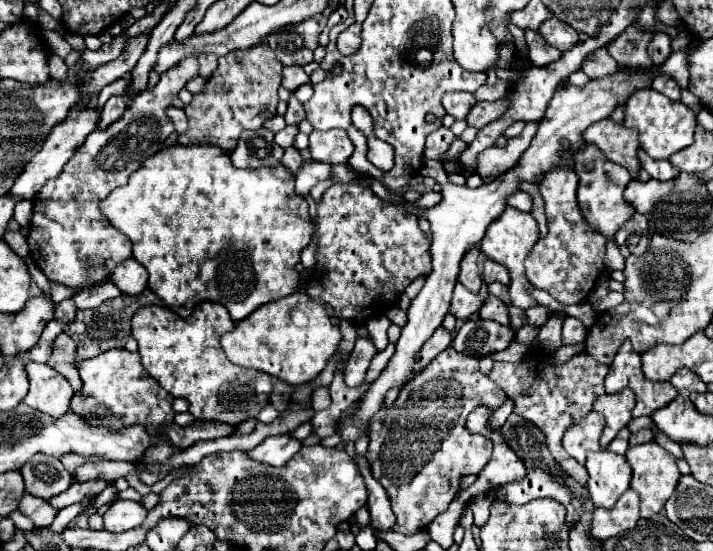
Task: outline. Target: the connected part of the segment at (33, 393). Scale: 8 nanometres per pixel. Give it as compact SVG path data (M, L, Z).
M36 362L26 364L26 374L30 390L22 400L24 404L28 404L34 410L46 412L54 418L68 412L68 402L74 390L70 390L70 382L66 382L62 374L58 374L48 364L36 364Z

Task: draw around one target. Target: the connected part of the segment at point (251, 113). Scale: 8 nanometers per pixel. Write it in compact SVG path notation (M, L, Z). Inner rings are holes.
M266 42L250 50L232 50L230 54L218 58L218 68L208 78L204 92L196 94L192 102L184 106L190 122L184 138L190 144L212 144L230 154L242 130L258 130L264 120L276 116L282 68L282 62L278 62Z

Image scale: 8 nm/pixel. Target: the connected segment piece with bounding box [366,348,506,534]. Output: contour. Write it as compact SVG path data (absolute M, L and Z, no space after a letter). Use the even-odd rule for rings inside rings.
M446 348L430 366L410 380L398 394L392 408L382 408L370 426L370 446L366 458L372 476L386 488L392 512L396 514L396 530L414 534L442 514L460 490L460 478L478 474L492 454L492 442L472 436L464 430L466 416L478 406L498 408L506 394L480 372L476 356L458 354Z

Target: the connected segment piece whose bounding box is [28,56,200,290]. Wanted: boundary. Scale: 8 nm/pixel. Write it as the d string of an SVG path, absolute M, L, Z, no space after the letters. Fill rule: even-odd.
M190 56L166 70L154 88L140 92L130 102L118 122L112 122L106 130L94 130L94 134L90 134L90 138L86 138L86 142L74 152L70 162L66 162L62 174L48 180L36 194L34 214L28 228L28 246L32 248L34 262L50 282L72 290L92 290L108 282L114 268L132 256L130 240L114 230L102 216L98 200L106 198L114 188L124 186L130 174L144 164L144 158L162 150L164 140L174 130L166 108L186 82L198 76L198 68L198 56Z

